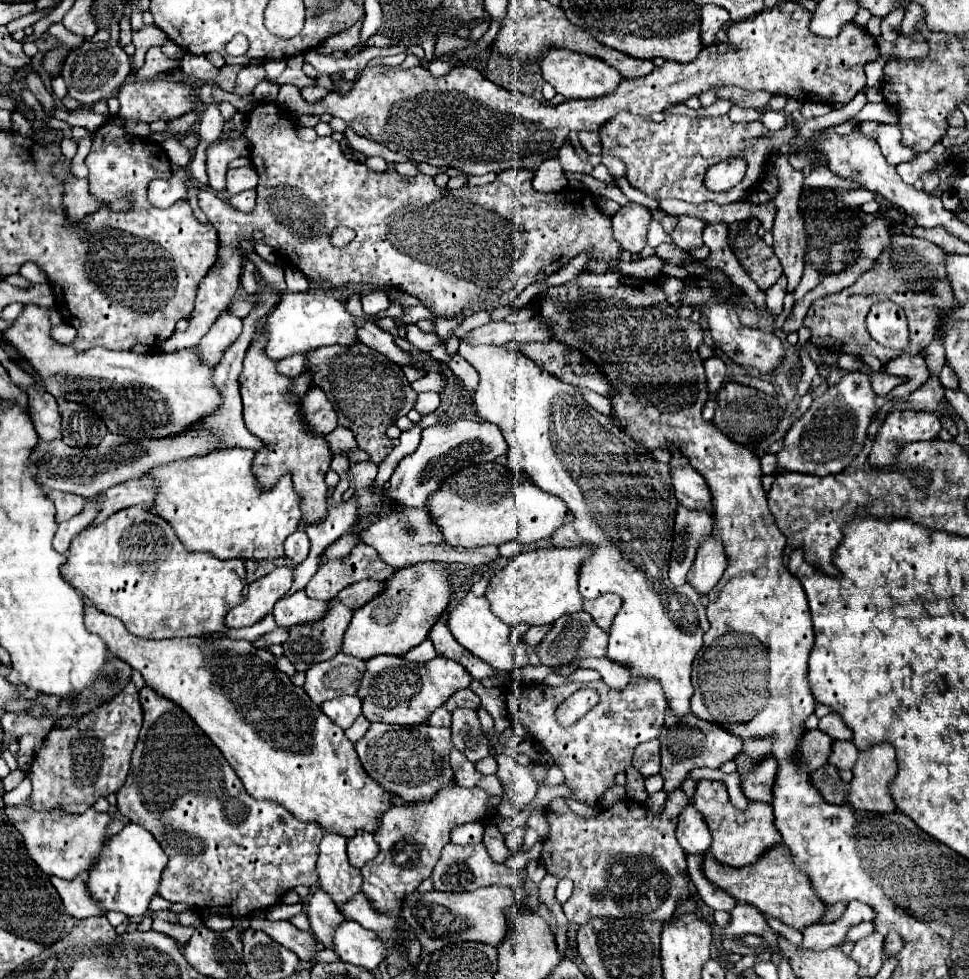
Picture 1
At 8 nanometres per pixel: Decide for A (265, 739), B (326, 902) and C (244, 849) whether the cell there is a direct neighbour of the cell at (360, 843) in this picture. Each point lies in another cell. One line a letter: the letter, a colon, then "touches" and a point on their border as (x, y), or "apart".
A: touches (361, 829)
B: apart
C: apart

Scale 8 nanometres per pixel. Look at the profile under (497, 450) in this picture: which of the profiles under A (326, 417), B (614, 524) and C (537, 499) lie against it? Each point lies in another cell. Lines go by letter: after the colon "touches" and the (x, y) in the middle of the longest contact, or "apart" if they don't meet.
A: apart
B: touches (500, 431)
C: touches (455, 473)

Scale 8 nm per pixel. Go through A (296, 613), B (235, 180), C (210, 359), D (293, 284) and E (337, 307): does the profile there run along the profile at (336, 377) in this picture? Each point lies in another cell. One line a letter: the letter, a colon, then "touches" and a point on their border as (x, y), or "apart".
A: apart
B: apart
C: apart
D: apart
E: touches (333, 345)

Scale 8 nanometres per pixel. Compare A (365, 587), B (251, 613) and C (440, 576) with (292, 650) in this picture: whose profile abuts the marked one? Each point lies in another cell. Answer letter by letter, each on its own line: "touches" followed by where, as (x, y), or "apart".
A: touches (344, 603)
B: apart
C: touches (347, 629)

